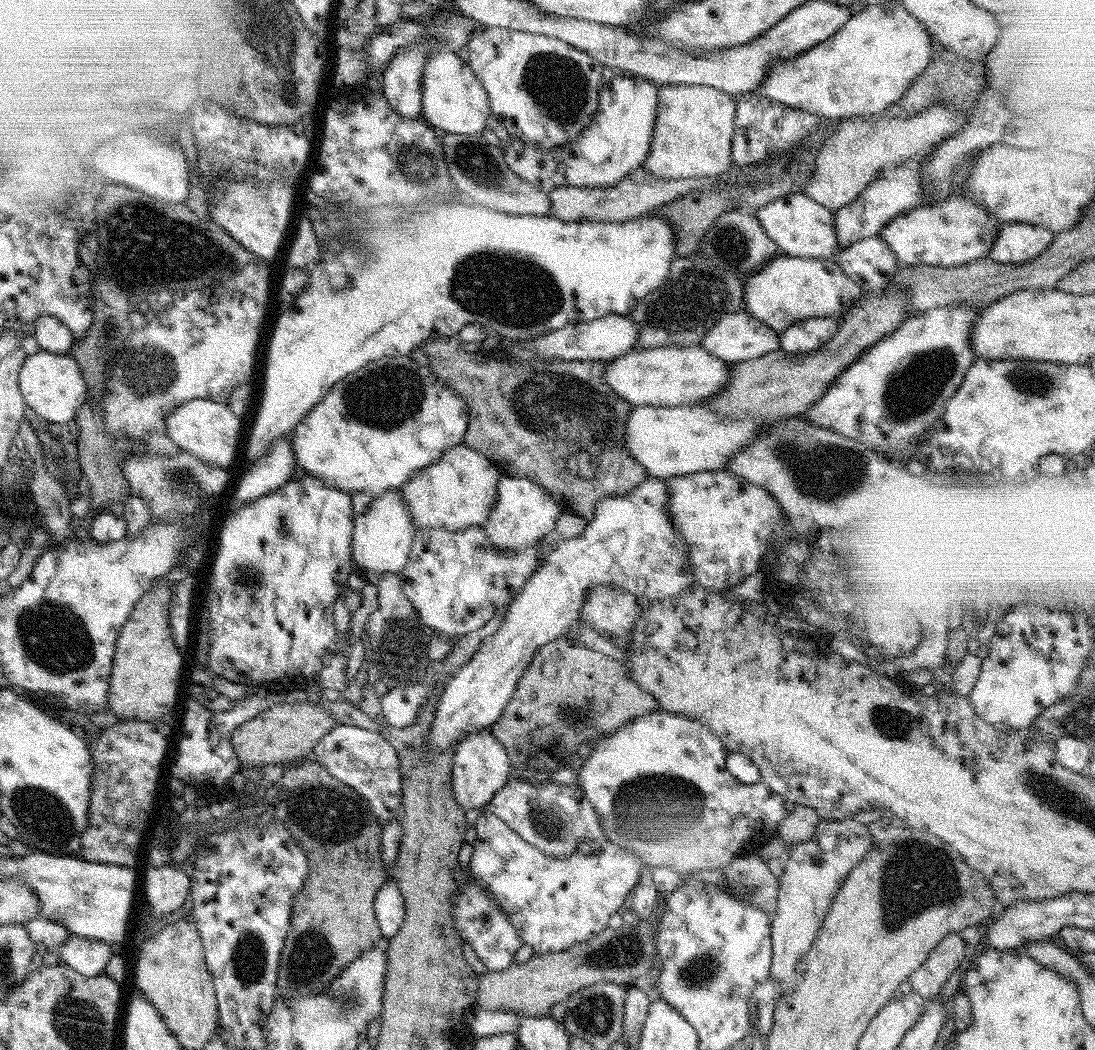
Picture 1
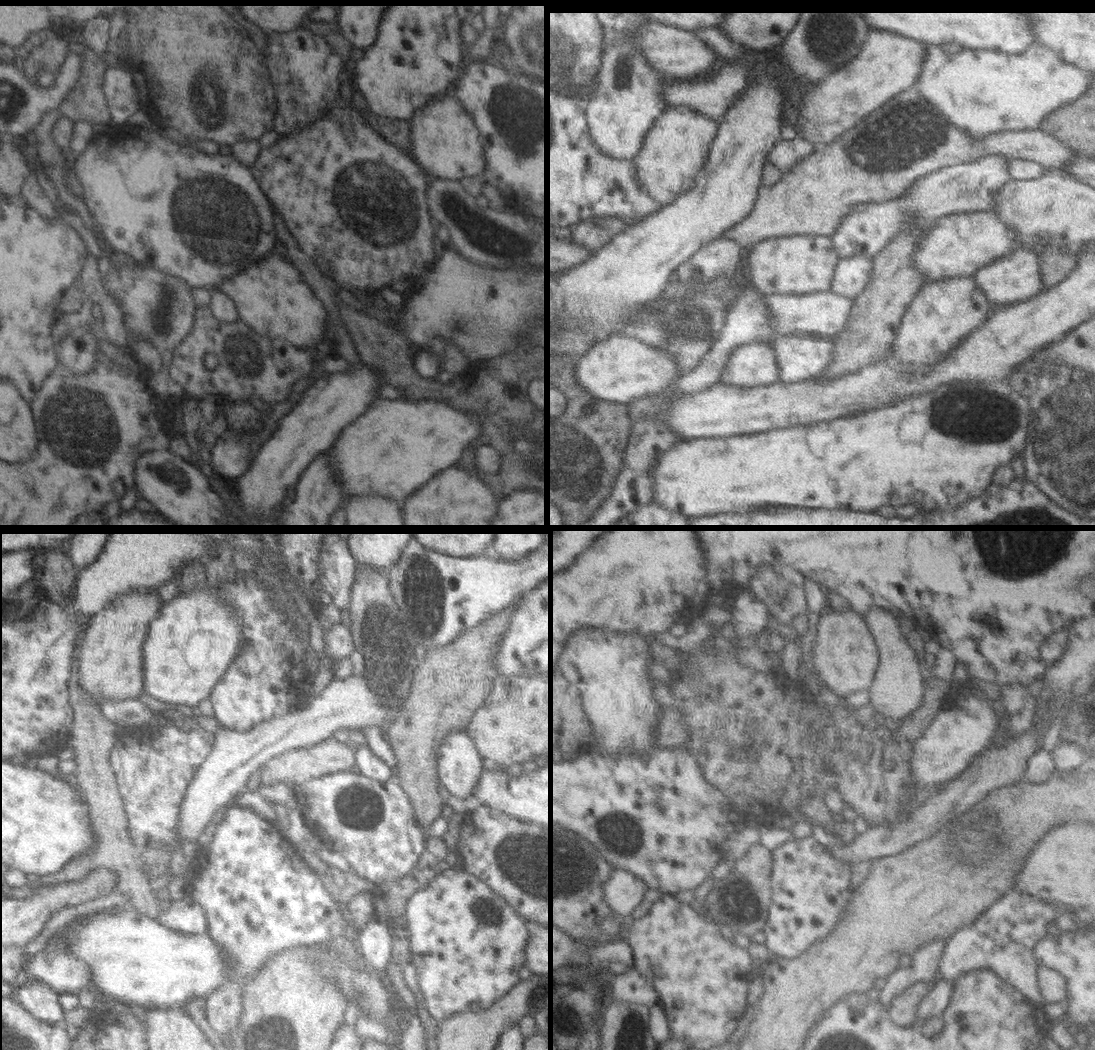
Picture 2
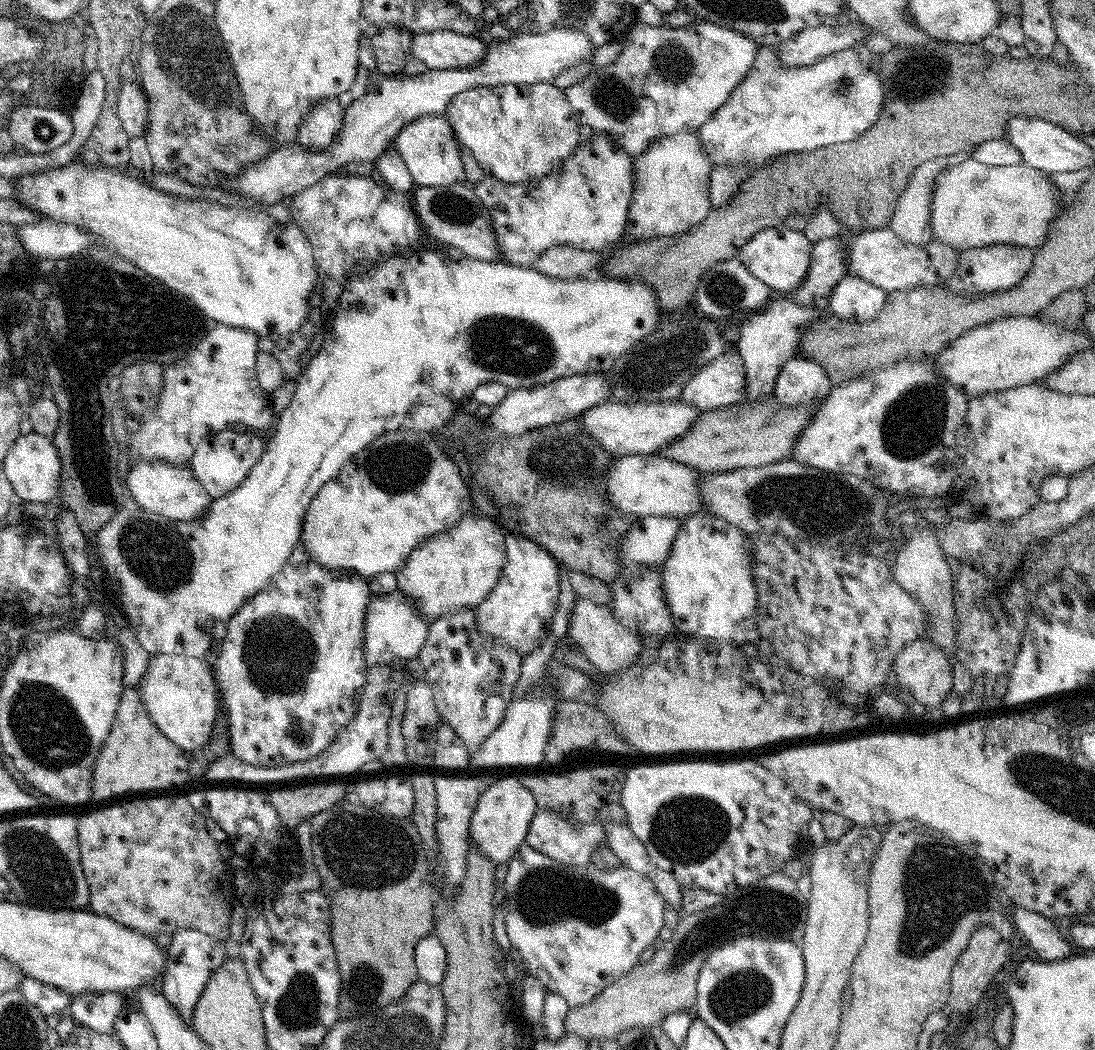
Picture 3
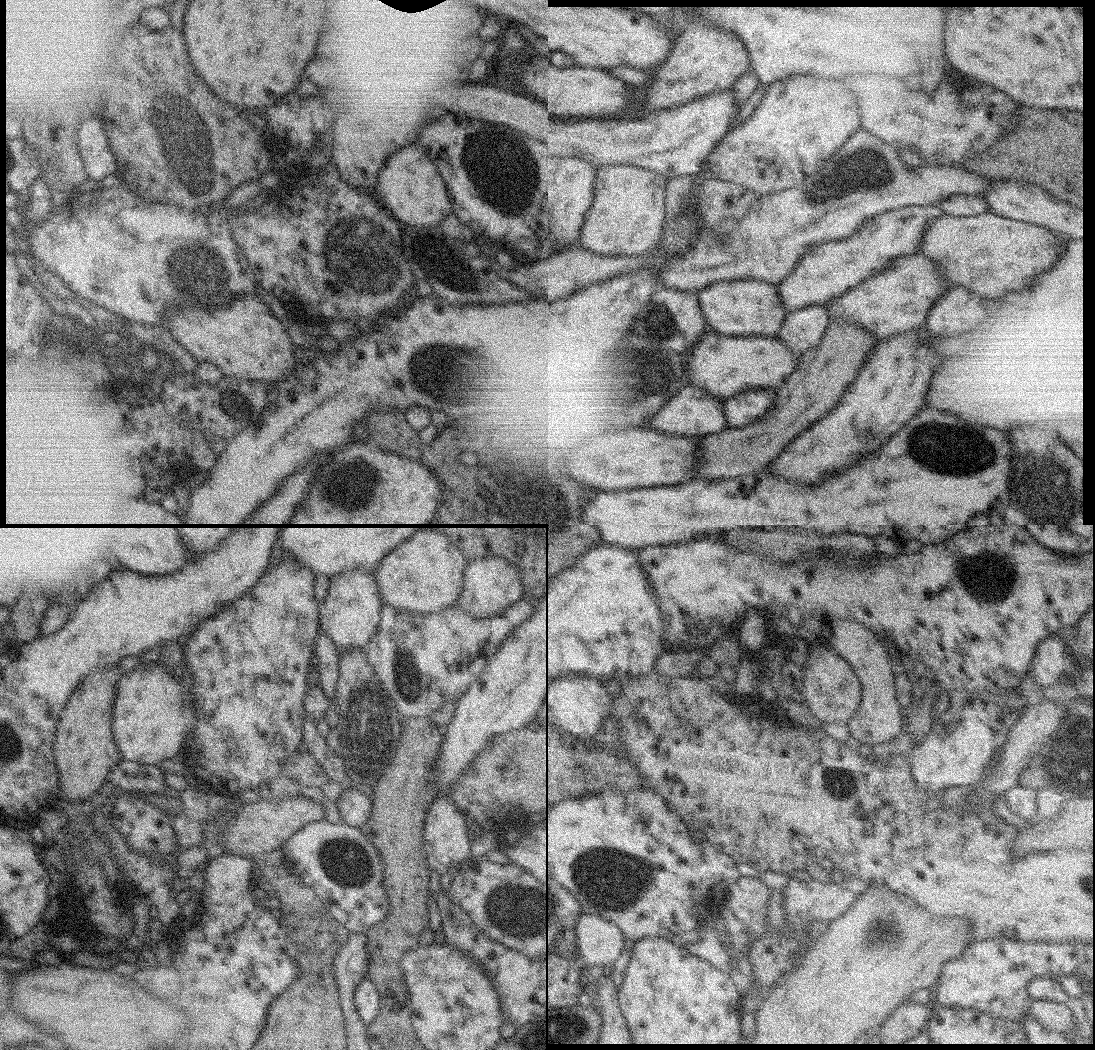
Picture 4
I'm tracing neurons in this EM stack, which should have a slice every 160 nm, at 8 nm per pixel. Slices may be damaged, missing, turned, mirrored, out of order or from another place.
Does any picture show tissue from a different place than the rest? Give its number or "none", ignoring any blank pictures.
none

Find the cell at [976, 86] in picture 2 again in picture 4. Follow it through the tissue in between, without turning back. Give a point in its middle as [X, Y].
[947, 126]

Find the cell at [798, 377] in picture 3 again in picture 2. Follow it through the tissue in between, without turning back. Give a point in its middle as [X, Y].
[799, 358]

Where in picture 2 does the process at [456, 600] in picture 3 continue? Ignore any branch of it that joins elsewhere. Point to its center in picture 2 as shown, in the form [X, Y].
[453, 514]

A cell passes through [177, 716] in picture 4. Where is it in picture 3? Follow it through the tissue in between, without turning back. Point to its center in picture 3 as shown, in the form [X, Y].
[181, 693]

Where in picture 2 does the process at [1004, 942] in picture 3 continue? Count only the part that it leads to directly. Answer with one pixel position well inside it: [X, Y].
[903, 1011]

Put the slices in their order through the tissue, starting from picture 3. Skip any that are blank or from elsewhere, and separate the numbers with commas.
3, 1, 4, 2

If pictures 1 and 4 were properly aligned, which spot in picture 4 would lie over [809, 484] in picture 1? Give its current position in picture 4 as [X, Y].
[753, 550]

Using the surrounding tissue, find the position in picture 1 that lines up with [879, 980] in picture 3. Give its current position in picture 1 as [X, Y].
[844, 964]

